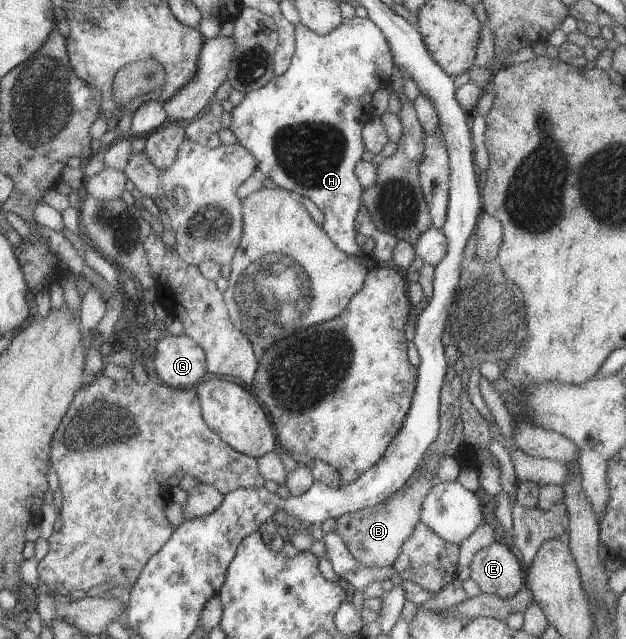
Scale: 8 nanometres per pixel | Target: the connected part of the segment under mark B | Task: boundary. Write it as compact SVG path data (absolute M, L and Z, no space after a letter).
M428 455L420 462L419 474L411 475L395 492L383 502L360 508L358 511L346 512L337 517L334 532L347 547L349 554L365 568L385 568L392 566L398 557L404 540L421 521L420 510L428 490L436 484L434 475L438 469L440 455Z

